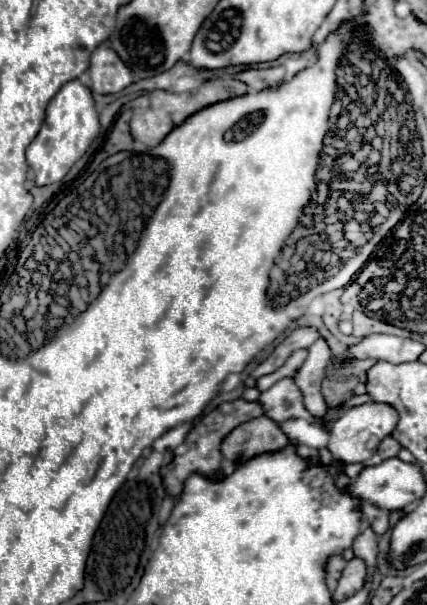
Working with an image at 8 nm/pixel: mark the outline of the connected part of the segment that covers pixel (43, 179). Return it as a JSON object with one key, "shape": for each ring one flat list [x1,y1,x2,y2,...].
{"shape":[[79,80,67,82,59,90,59,94,49,102,43,128,33,140,33,144,27,148,27,164,35,174,35,186,49,186,63,180,71,166,87,152,97,134,99,118,91,90,83,86]]}

